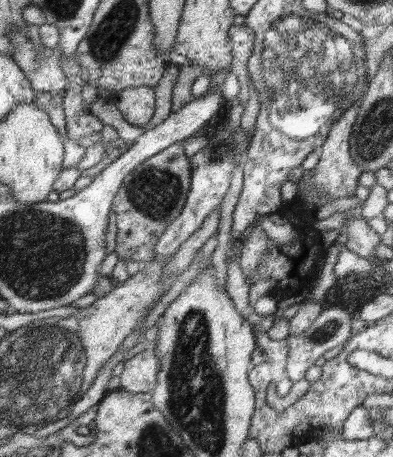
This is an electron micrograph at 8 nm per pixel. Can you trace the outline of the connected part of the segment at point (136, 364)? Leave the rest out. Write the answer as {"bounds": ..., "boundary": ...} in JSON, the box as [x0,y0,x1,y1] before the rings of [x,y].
{"bounds":[120,345,159,394],"boundary":[[[151,345],[126,360],[123,367],[120,388],[132,394],[151,393],[159,371],[159,360]]]}

